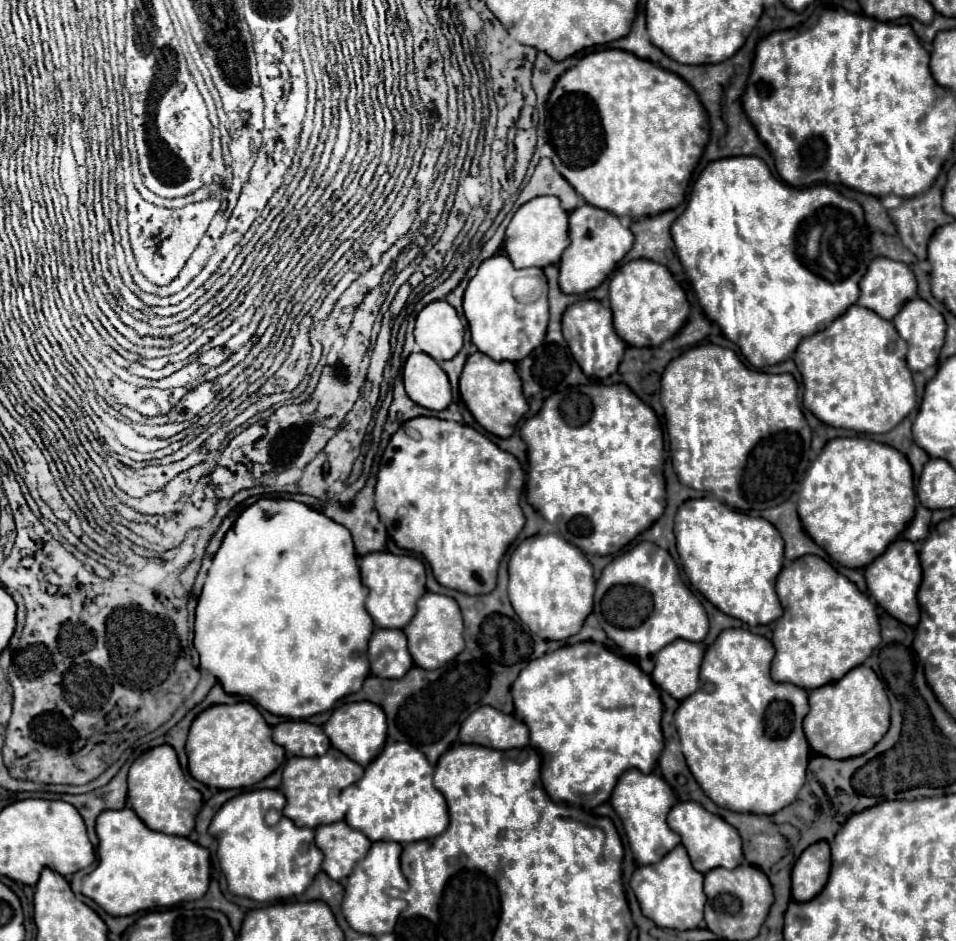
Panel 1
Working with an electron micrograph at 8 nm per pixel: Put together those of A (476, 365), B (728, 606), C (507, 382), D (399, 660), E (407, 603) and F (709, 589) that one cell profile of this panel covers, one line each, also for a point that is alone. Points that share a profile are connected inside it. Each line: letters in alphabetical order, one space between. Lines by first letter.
A C
B F
D
E

